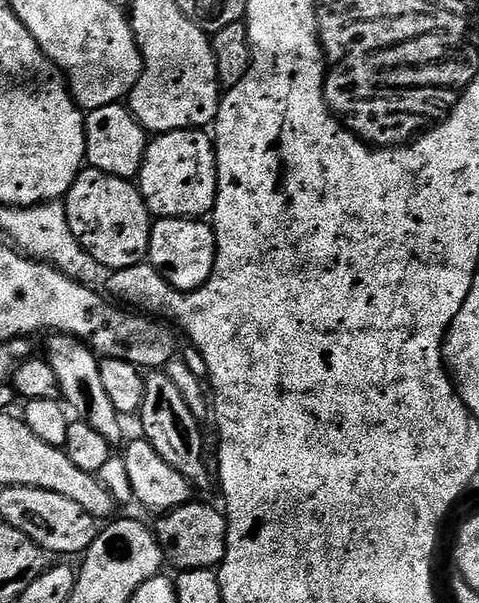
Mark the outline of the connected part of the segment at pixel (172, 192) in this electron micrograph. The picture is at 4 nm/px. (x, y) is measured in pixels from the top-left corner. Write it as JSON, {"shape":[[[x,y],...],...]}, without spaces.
{"shape":[[[207,130],[165,131],[149,142],[138,186],[148,212],[156,219],[203,220],[211,216],[217,185],[216,144]]]}

